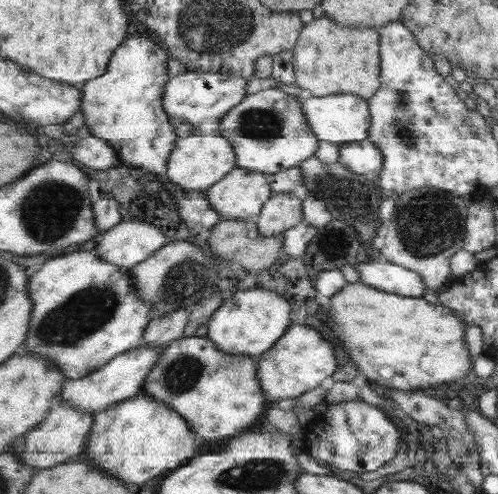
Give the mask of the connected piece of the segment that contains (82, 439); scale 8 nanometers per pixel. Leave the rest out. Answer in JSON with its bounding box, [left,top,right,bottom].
[17,399,94,470]

